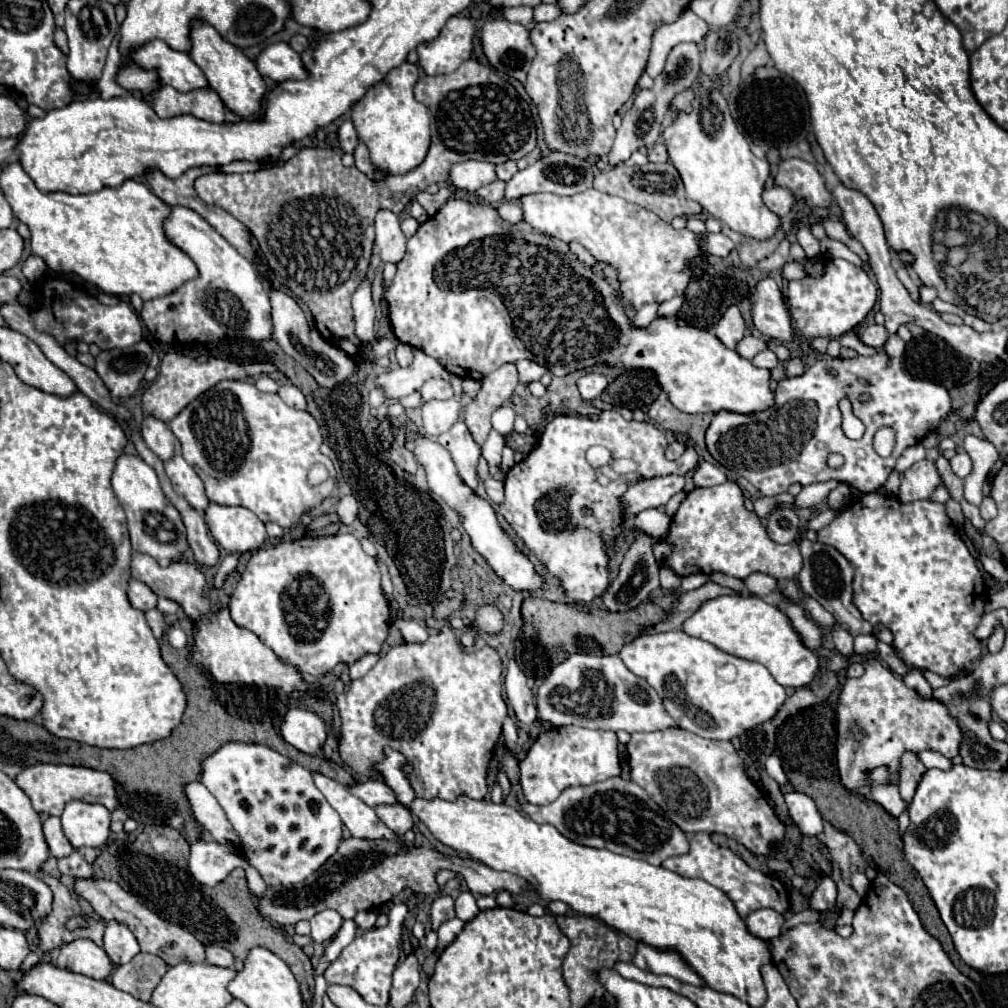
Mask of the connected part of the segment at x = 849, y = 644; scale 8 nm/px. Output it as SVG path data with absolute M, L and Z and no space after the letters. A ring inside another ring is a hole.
M835 623L831 629L831 635L841 653L853 653L853 635L849 631L845 631L839 623Z

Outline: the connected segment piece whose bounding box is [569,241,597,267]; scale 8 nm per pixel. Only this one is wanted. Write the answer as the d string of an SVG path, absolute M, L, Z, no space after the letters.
M573 241L573 243L569 243L569 249L571 249L571 253L573 255L577 255L585 265L589 265L589 267L593 267L597 261L593 259L593 255L581 245L581 243L577 243L577 241Z

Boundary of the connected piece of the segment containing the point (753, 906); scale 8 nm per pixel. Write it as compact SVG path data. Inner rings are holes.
M695 833L695 837L689 841L689 853L685 855L677 855L677 857L669 857L661 863L661 867L683 875L683 877L697 877L703 879L707 883L711 883L713 887L721 889L723 893L729 895L729 899L735 903L739 915L745 919L747 915L751 915L757 909L775 909L777 913L785 913L789 909L789 899L785 897L783 885L767 875L763 875L761 871L751 869L739 855L735 855L731 849L719 847L711 841L711 837L707 833Z

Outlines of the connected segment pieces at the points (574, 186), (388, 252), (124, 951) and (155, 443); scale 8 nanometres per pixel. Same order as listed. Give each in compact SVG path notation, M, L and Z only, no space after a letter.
M547 151L541 159L531 163L525 171L517 171L511 177L511 181L507 181L505 199L517 201L521 195L533 195L533 193L541 193L541 191L549 191L549 193L557 193L557 195L575 195L593 185L593 175L595 175L595 167L589 161L559 153L559 151Z
M379 211L375 217L375 245L383 263L399 263L405 255L407 239L399 227L399 217L391 211Z
M109 919L105 923L103 941L105 941L105 945L103 945L105 953L117 965L129 963L139 953L139 943L137 943L135 935L129 931L129 927L125 927L123 923L119 923L115 919Z
M145 417L143 427L143 441L145 445L165 463L175 455L175 435L169 429L169 425L165 425L163 421L155 419L155 417Z

